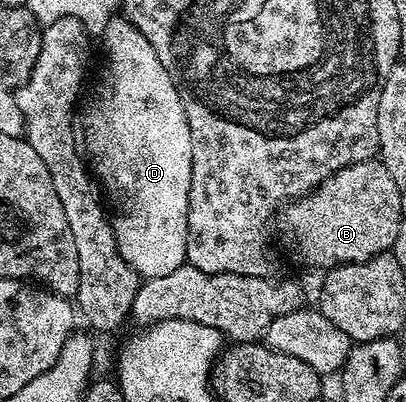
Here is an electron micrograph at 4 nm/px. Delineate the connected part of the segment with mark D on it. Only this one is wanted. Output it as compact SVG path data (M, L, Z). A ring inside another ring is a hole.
M112 18L105 26L101 43L107 55L107 97L96 106L95 112L78 117L75 146L89 165L94 179L101 185L106 199L108 196L123 215L110 221L121 258L143 280L165 278L165 274L187 263L187 211L193 166L189 122L169 70L161 66L157 50L149 46L149 38L145 38L137 26L130 24L126 18Z

